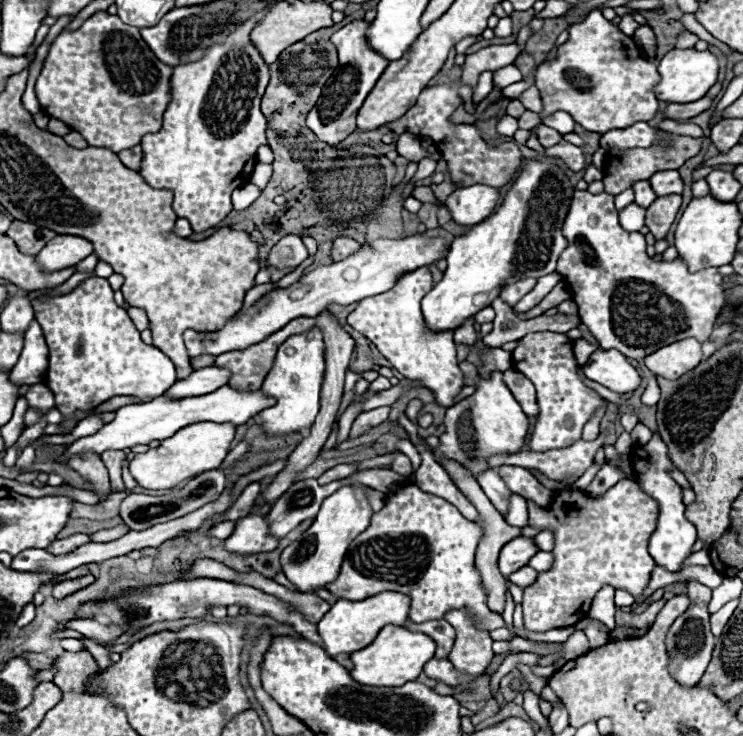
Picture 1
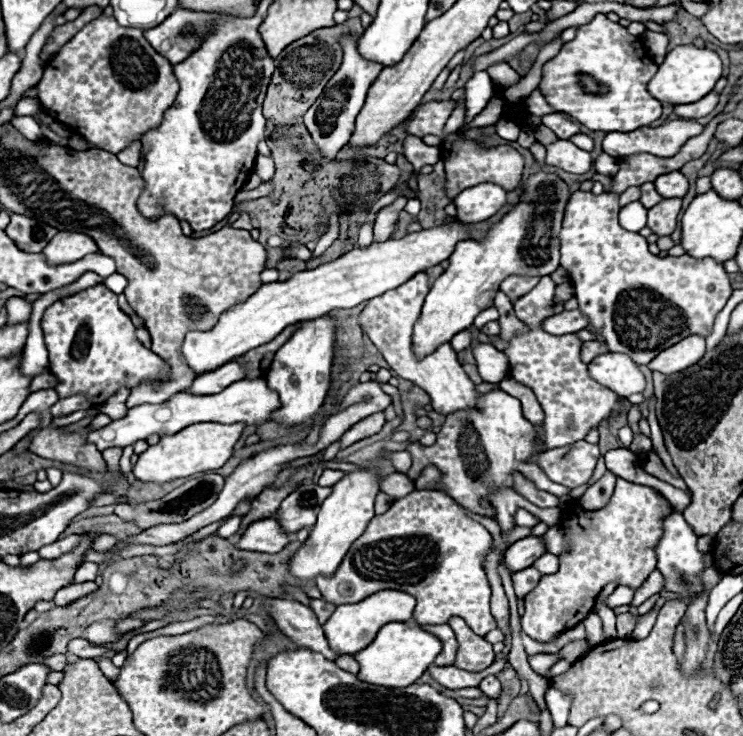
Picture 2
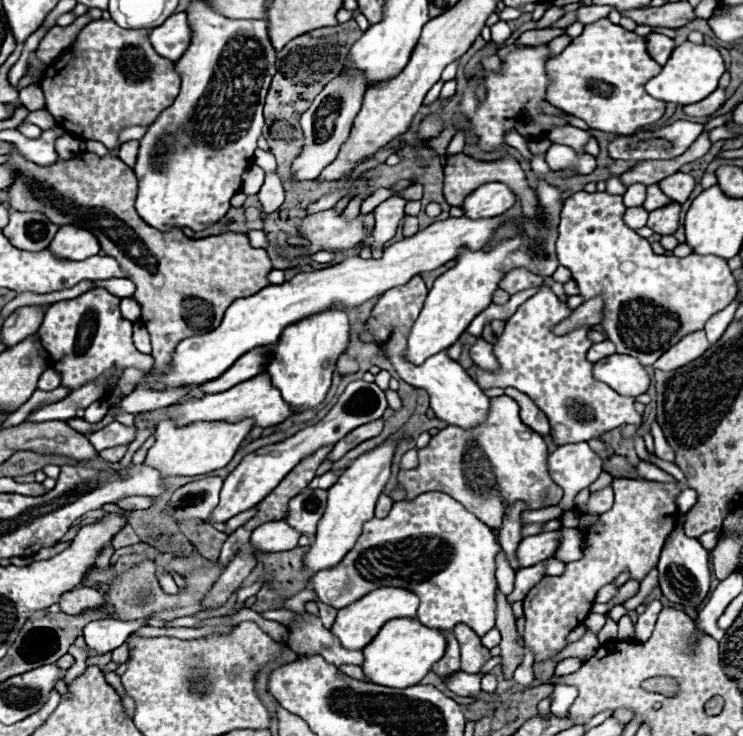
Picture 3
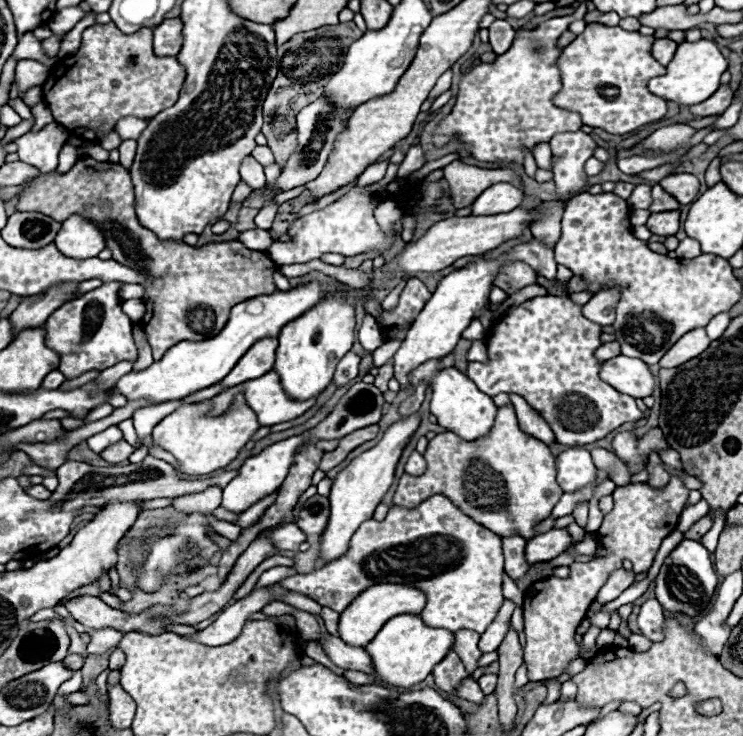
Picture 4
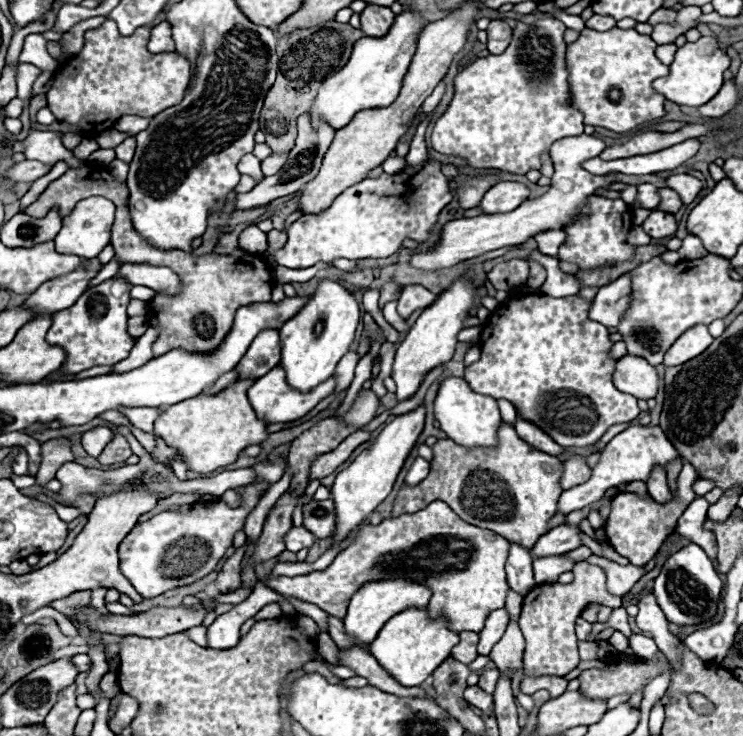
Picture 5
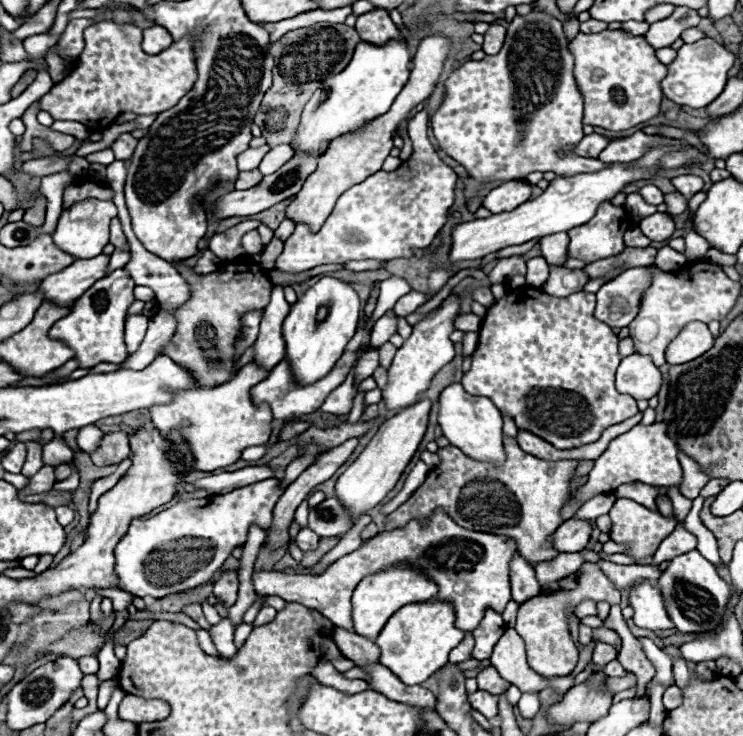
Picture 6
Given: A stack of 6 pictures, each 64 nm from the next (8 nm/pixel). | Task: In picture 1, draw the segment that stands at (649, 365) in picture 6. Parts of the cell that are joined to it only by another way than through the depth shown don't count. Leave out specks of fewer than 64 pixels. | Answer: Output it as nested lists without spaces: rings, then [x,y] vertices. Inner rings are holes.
[[[596,350],[584,364],[584,374],[618,394],[630,394],[642,384],[640,372],[618,350]]]

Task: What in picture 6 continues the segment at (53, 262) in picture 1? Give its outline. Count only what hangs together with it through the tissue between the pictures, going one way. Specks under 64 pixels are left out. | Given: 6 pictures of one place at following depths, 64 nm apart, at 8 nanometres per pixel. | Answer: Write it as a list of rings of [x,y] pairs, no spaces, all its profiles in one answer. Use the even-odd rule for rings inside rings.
[[[86,198],[86,200],[82,200],[82,204],[76,204],[76,206],[82,206],[82,212],[80,214],[78,212],[74,214],[74,206],[72,208],[66,208],[60,214],[60,220],[56,224],[56,232],[52,234],[54,244],[62,252],[72,254],[74,258],[80,258],[80,260],[94,258],[108,244],[108,238],[110,238],[110,222],[118,214],[116,212],[116,206],[114,206],[112,200],[96,200],[96,198]]]

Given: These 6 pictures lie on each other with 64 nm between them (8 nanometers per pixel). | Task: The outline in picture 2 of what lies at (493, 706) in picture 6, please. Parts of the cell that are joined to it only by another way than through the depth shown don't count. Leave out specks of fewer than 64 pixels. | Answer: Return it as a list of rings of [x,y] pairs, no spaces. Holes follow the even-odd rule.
[[[506,658],[504,660],[498,660],[494,662],[490,668],[482,670],[480,674],[468,674],[466,670],[458,670],[454,666],[446,666],[446,668],[438,668],[438,666],[430,666],[428,672],[432,674],[434,680],[438,680],[444,688],[450,688],[450,690],[462,690],[462,688],[476,688],[482,678],[486,678],[488,674],[496,674],[502,670]]]

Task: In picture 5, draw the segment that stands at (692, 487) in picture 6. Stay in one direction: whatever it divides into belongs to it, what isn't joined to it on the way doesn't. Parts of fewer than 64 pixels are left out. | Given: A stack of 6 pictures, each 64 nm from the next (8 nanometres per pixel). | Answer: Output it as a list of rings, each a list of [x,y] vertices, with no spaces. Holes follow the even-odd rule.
[[[682,458],[682,472],[678,476],[678,498],[680,500],[672,500],[670,504],[660,506],[654,500],[642,500],[634,494],[616,494],[612,498],[612,508],[610,508],[610,516],[608,516],[608,524],[606,524],[606,538],[608,538],[610,546],[620,556],[630,558],[630,562],[634,566],[646,566],[656,556],[662,542],[676,530],[676,522],[682,516],[682,512],[686,510],[686,506],[696,498],[696,494],[692,490],[696,480],[700,480],[700,476],[696,474],[694,466],[690,466],[690,462],[684,462],[684,458]]]

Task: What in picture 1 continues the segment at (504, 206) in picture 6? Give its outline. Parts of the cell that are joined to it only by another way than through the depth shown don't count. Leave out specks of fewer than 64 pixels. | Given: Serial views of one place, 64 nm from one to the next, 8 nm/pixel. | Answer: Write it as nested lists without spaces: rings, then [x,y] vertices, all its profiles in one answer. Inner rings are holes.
[[[474,184],[454,190],[444,206],[448,208],[456,224],[466,226],[466,224],[478,224],[484,218],[488,218],[498,206],[498,202],[500,202],[498,188],[486,184]]]

